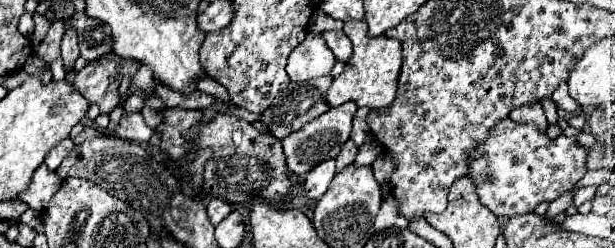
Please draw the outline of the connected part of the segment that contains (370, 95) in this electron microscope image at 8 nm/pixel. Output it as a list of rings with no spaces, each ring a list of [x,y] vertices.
[[[365,21],[345,23],[343,31],[353,43],[353,57],[345,65],[345,71],[333,79],[327,91],[327,103],[335,107],[335,105],[343,105],[345,101],[355,101],[359,107],[365,105],[371,109],[387,107],[387,103],[393,103],[397,91],[397,79],[401,71],[401,43],[385,35],[369,37]]]

